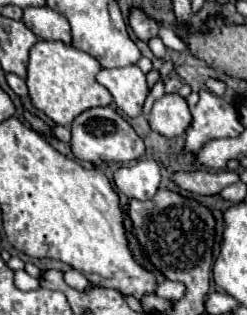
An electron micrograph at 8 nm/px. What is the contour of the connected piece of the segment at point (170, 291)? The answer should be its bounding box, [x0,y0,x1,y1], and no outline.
[158,280,184,299]

